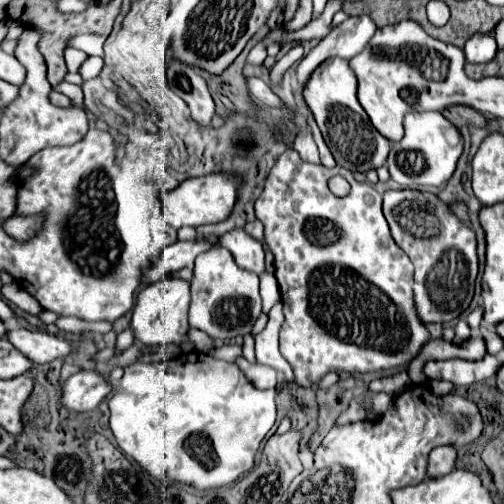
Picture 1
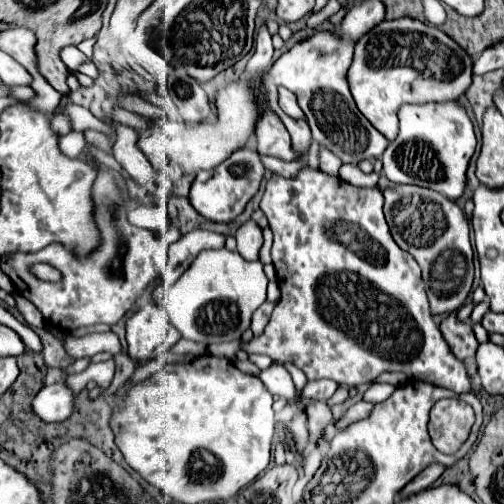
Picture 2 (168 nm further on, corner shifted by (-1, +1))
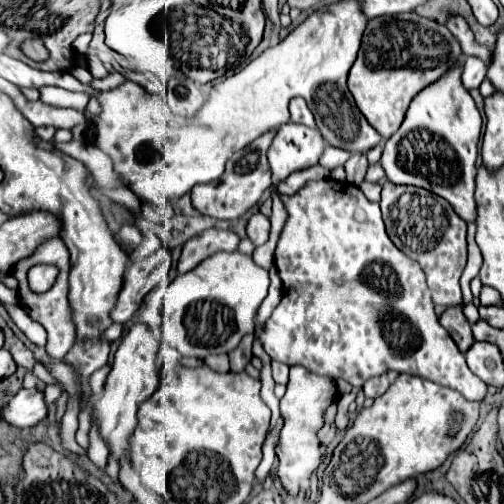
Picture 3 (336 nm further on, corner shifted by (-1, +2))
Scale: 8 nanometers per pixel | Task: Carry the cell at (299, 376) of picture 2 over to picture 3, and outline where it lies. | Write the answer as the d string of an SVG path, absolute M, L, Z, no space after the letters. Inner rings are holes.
M293 365L289 371L289 383L287 393L281 399L281 415L285 419L285 427L281 429L281 445L277 449L279 455L279 479L283 489L295 497L301 489L301 483L309 479L309 475L319 467L321 463L321 445L317 431L325 423L325 411L331 403L335 403L339 397L337 381L331 377L321 377L311 371L307 371L303 365Z

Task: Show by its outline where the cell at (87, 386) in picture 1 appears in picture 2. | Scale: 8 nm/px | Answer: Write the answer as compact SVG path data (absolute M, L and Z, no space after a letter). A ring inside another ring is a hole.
M51 384L45 386L33 400L33 410L45 422L61 422L67 420L75 410L77 394L65 384Z

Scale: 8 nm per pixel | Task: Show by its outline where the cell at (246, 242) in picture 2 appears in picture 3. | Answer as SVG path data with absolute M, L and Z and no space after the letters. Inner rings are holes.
M255 213L247 223L247 235L255 245L263 245L269 239L269 229L269 217L265 217L263 213Z

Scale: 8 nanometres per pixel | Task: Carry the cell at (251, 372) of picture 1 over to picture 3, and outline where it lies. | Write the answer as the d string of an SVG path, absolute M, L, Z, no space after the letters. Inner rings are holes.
M271 361L271 369L273 369L273 379L275 383L287 383L287 373L289 373L289 367L279 363L279 361Z

